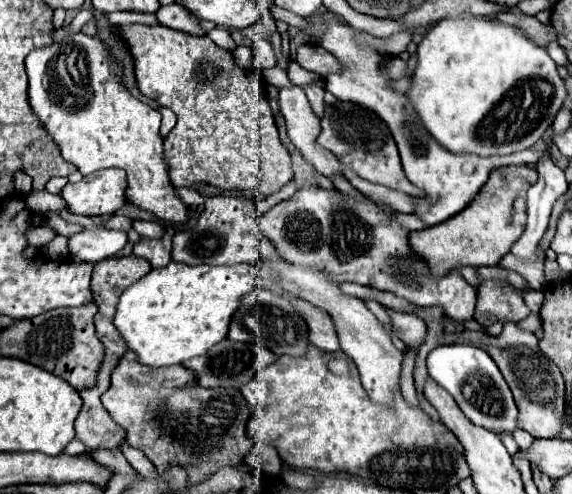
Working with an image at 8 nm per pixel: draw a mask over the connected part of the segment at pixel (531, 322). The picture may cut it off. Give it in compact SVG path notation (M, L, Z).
M531 313L526 319L520 321L518 326L523 330L535 333L538 328L542 327L542 324L540 314Z

